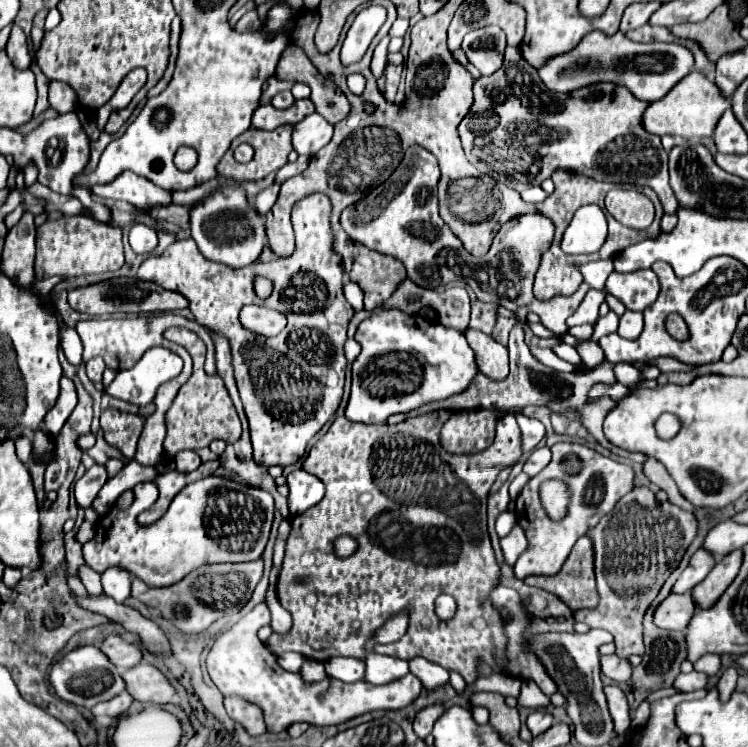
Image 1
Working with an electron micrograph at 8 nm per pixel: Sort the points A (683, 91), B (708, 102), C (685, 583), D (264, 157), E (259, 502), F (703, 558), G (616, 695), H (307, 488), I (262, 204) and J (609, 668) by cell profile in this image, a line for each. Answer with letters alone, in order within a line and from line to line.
A B
C F
D
E
G
H
I
J

